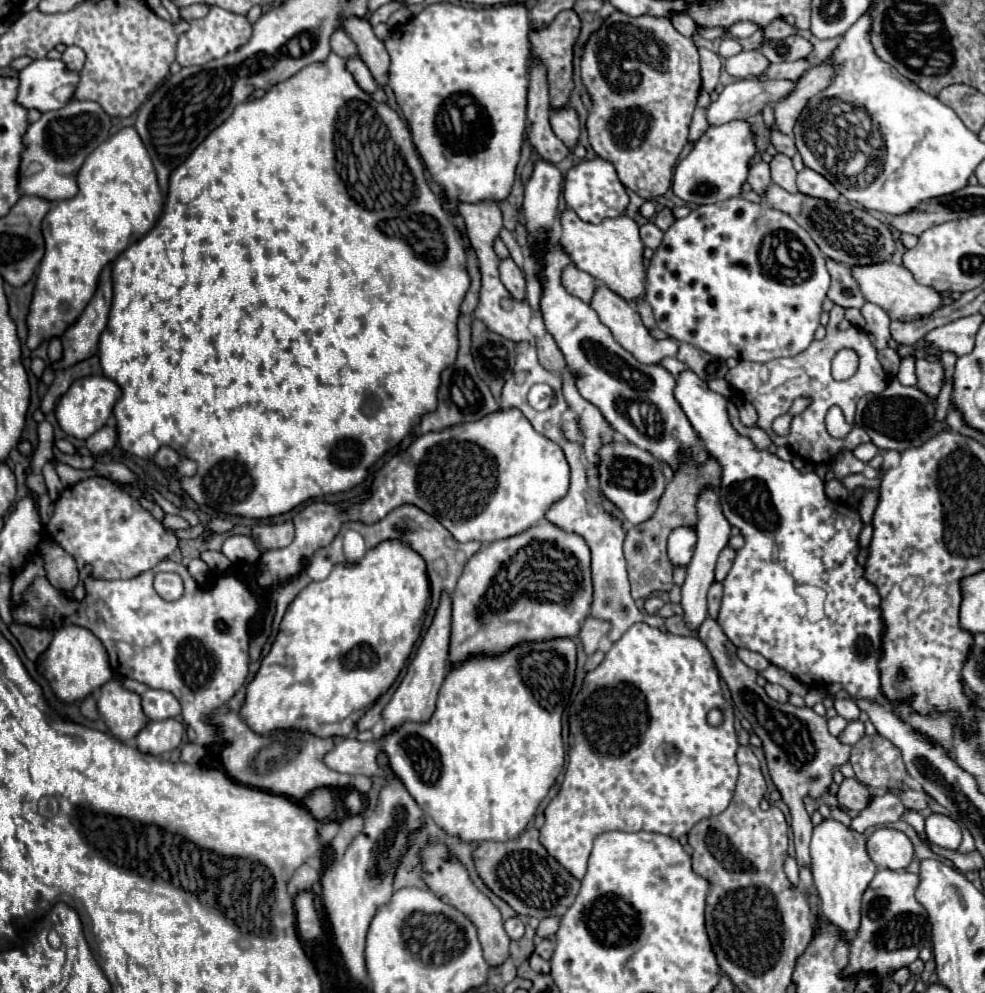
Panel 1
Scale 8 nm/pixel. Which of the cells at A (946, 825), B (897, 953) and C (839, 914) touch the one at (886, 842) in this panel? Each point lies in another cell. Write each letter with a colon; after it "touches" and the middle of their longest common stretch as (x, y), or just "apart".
A: apart
B: touches (893, 870)
C: touches (869, 855)

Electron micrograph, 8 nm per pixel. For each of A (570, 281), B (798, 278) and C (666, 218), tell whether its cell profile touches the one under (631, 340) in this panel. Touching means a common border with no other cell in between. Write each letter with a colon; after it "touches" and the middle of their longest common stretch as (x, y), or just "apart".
A: touches (593, 293)
B: touches (675, 338)
C: apart

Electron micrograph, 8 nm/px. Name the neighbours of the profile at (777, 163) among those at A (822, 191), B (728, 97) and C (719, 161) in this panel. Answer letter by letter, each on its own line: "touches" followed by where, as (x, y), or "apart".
A: touches (796, 182)
B: apart
C: apart

